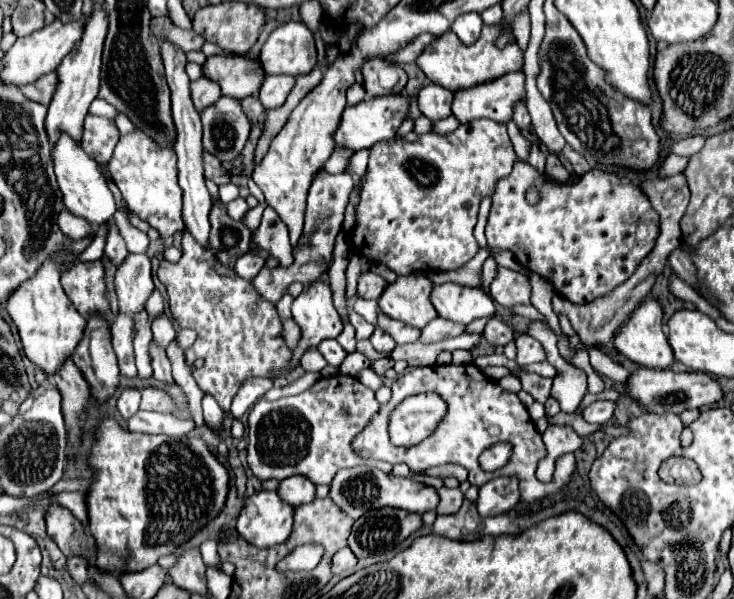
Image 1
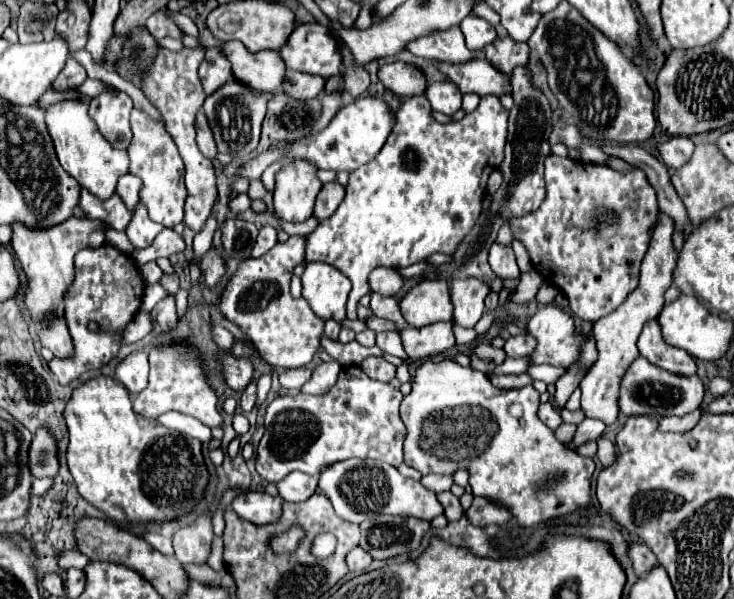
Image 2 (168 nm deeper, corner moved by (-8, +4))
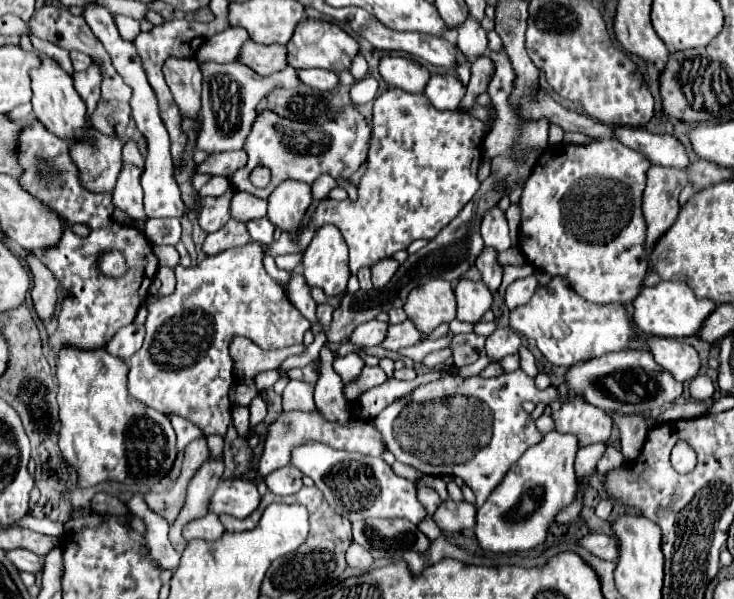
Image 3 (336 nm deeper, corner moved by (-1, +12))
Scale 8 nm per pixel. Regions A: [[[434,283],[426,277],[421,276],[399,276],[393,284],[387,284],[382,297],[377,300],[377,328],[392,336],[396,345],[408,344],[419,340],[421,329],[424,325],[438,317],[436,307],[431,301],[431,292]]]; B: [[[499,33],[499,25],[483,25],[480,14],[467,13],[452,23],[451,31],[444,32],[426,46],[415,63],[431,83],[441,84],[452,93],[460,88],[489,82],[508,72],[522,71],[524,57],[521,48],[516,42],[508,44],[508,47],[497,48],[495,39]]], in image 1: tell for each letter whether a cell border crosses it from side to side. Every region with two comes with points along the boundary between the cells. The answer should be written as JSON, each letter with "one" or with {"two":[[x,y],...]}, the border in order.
{"A":{"two":[[379,309],[396,320],[403,321],[420,329]]},"B":{"two":[[483,25],[479,37],[468,45],[461,43],[451,30]]}}

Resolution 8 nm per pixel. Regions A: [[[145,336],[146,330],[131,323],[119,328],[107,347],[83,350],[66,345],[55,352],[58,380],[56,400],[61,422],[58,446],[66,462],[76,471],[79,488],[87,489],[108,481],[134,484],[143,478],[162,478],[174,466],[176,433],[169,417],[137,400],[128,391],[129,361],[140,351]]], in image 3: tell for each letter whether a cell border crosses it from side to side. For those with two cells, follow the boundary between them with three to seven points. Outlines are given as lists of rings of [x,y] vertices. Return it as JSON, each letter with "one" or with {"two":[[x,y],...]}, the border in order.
{"A":{"two":[[106,347],[117,358],[128,362]]}}

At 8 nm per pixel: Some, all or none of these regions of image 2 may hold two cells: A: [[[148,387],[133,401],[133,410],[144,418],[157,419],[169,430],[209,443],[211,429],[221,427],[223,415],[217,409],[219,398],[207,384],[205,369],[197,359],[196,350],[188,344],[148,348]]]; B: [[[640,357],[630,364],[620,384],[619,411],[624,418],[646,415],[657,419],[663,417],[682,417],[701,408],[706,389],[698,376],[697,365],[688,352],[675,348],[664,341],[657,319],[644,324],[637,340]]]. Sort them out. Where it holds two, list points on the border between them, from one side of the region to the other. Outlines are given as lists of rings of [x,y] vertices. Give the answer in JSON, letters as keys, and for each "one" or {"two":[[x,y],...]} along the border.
{"A":{"two":[[156,418],[161,413],[175,410],[191,415],[210,427]]},"B":{"two":[[640,356],[657,367],[673,373],[682,375],[696,374]]}}

